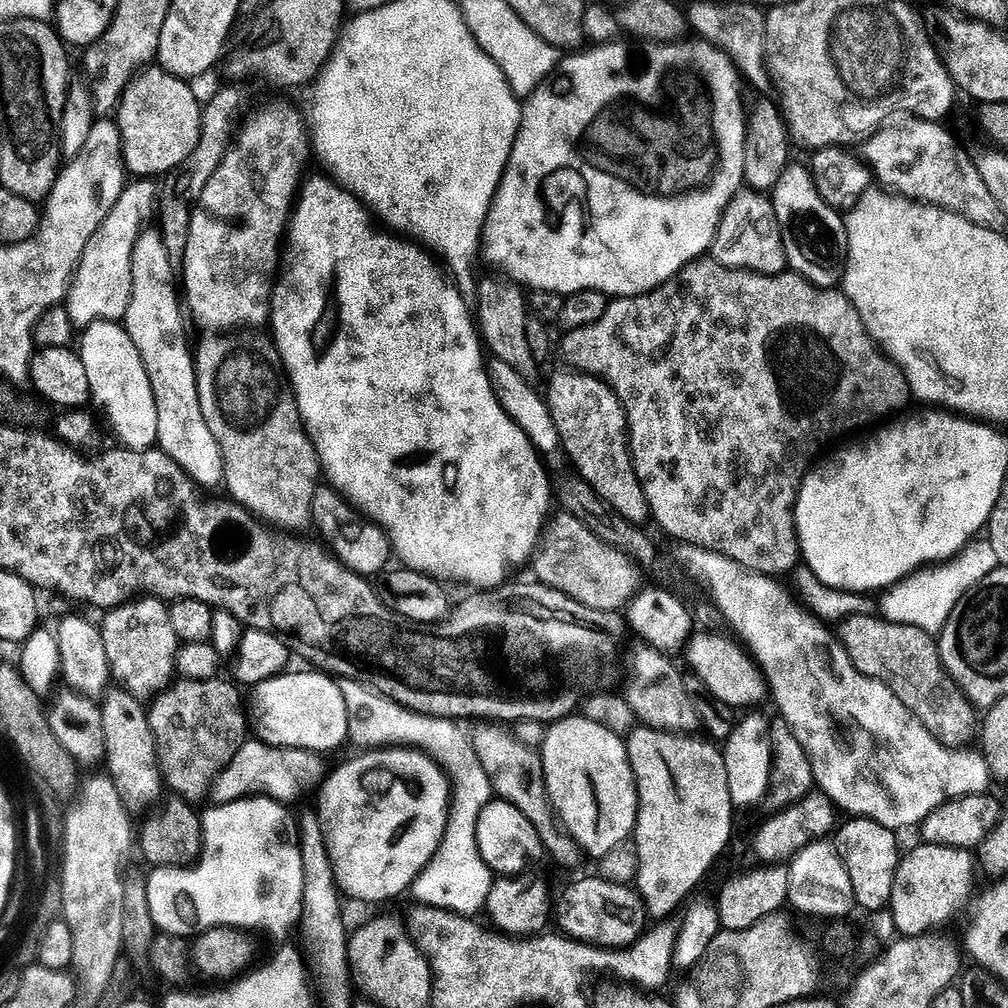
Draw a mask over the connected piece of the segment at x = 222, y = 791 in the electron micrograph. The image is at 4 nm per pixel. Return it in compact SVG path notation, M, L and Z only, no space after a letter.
M249 738L245 740L243 746L232 755L232 761L225 764L212 781L211 799L216 802L227 802L230 800L239 800L241 796L247 794L256 794L260 791L271 794L275 799L281 802L292 802L292 799L299 794L303 788L308 788L311 784L319 785L325 779L326 767L319 755L309 754L302 748L287 748L270 744L259 738Z

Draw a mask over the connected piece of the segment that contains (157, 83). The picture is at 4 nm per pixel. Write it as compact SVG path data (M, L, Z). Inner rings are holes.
M158 64L140 70L127 85L116 111L121 141L134 160L133 175L157 178L186 163L201 138L203 103L189 81L168 73Z

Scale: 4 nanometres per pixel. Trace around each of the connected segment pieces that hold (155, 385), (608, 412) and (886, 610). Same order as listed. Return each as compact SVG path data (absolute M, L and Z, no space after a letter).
M156 226L145 227L140 232L131 258L132 292L124 319L131 341L142 355L158 410L160 400L200 400L196 360L190 356L188 334L184 328L178 272L174 270L170 250L164 239L165 233Z
M567 366L561 369L549 380L547 377L546 399L554 426L558 426L563 455L572 459L575 475L586 481L618 515L631 524L647 525L648 503L634 470L632 449L628 447L628 416L622 402L605 380Z
M978 538L967 544L967 546L955 556L953 560L941 563L939 566L926 568L916 572L913 576L900 582L899 584L885 591L878 602L878 610L883 619L888 620L894 625L914 626L930 637L937 637L945 628L946 622L952 613L959 609L959 606L988 579L995 570L998 570L994 546L986 538Z

